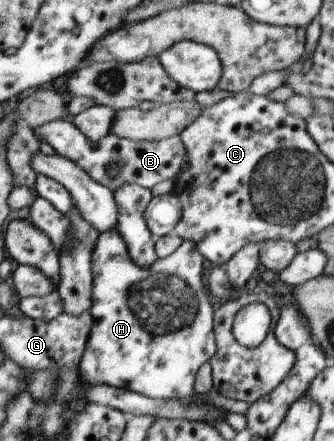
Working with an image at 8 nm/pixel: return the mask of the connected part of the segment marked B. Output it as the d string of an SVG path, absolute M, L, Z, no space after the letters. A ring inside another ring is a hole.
M64 118L34 128L34 134L38 140L46 142L58 154L73 160L98 184L102 184L111 191L118 190L124 184L140 184L140 186L152 189L161 182L172 181L182 171L184 158L187 157L181 136L174 136L168 140L138 141L112 133L96 142L90 140L72 120ZM112 162L118 162L122 166L122 172L116 176L110 176L108 172L108 166Z

